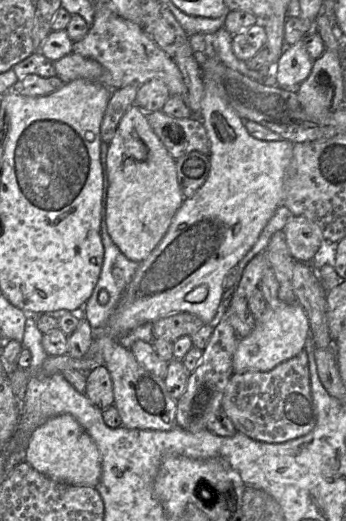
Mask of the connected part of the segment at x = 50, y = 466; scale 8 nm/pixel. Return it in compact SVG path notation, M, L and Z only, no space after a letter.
M70 414L52 417L32 432L24 461L48 478L71 485L96 487L102 473L101 454L96 443Z

